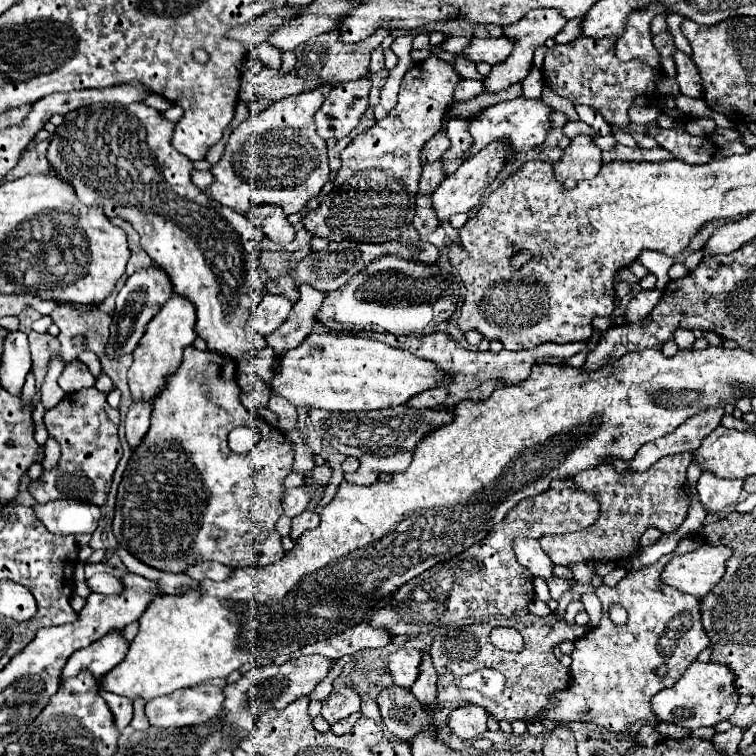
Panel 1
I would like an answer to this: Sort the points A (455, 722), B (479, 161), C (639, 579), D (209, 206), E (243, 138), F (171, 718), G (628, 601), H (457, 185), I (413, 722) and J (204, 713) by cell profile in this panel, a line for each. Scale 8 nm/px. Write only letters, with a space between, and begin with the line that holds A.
A
B H
C G
D
E
F J
I

